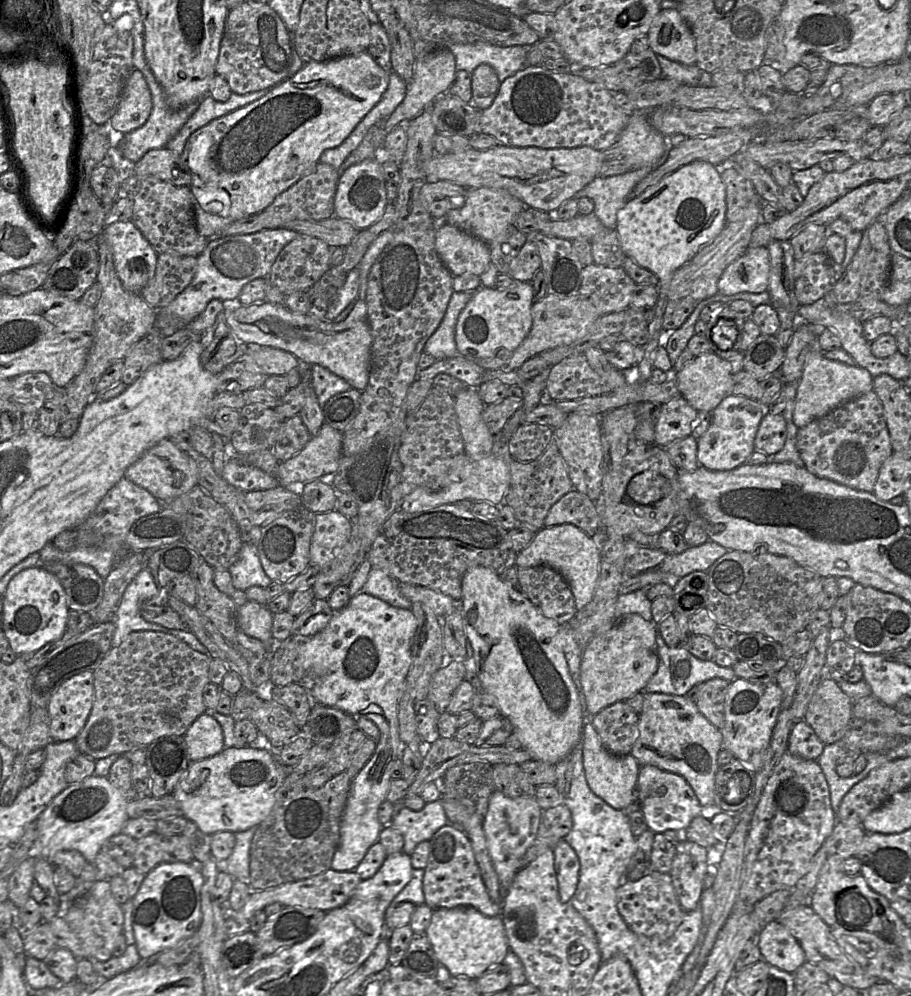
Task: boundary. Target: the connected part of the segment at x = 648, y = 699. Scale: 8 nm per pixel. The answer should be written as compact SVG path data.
M645 693L644 706L639 717L638 737L630 754L634 756L640 767L653 765L682 776L692 787L702 808L717 807L714 800L715 776L719 767L717 756L723 748L722 731L712 725L699 711L697 706L686 696Z

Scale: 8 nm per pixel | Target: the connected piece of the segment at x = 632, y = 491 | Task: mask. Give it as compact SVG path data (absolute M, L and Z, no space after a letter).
M647 470L632 477L627 493L634 502L650 505L669 494L669 480L660 473Z

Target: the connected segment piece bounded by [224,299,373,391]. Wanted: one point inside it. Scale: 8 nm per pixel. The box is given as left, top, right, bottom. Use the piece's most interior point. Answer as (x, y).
(344, 348)

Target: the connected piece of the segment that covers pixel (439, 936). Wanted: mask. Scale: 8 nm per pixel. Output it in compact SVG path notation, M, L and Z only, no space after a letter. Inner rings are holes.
M469 906L433 910L425 932L440 965L445 966L455 977L476 980L491 967L501 964L510 950L502 918L485 916Z

